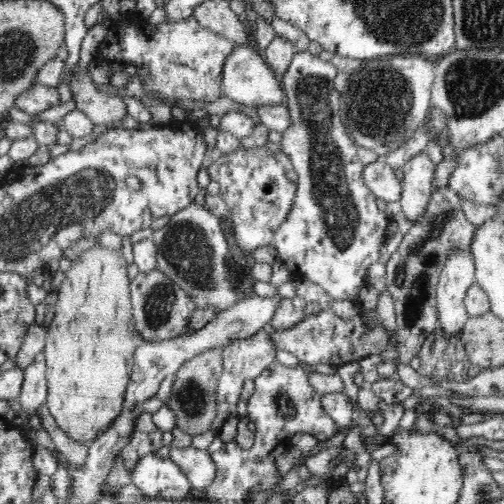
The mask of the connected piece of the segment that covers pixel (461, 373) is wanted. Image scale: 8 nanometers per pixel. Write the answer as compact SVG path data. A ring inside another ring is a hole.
M438 326L424 339L422 348L418 354L410 360L412 368L422 376L428 376L438 380L467 381L474 378L480 371L478 366L474 366L465 351L464 341L461 339L461 332L453 335L446 335L444 329Z

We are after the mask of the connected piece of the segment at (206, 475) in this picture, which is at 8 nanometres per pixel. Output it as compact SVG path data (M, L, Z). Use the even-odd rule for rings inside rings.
M172 445L170 459L184 472L195 492L208 488L216 478L216 465L208 450L182 449Z

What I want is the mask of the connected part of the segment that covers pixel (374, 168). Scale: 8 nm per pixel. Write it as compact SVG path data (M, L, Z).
M381 156L363 168L365 185L380 202L396 202L401 198L402 183L394 171Z

